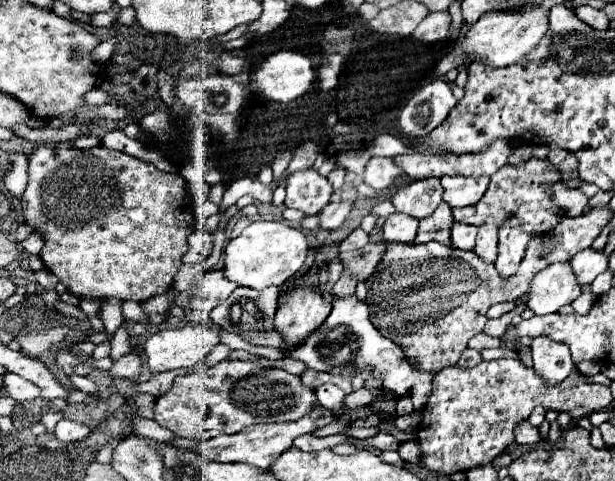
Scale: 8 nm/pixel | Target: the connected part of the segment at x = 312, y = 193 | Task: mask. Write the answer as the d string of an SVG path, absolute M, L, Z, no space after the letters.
M313 169L297 171L287 179L285 207L303 211L305 215L315 215L331 201L331 185Z

